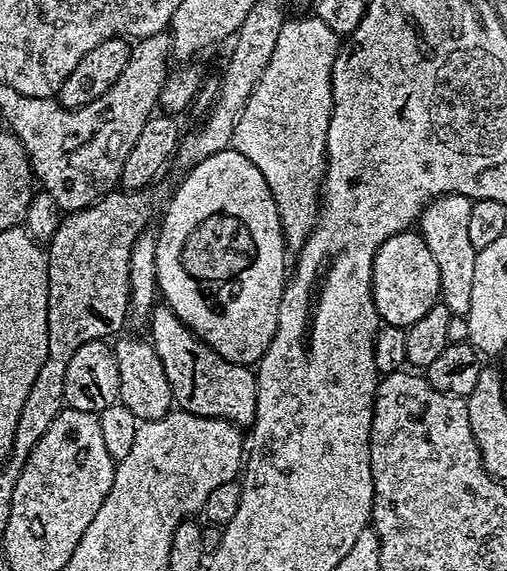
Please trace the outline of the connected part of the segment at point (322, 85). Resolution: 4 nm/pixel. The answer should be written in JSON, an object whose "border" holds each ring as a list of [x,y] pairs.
{"border":[[[308,16],[295,18],[292,22],[291,19],[284,21],[281,36],[277,36],[277,48],[273,48],[273,56],[269,59],[269,68],[265,68],[261,80],[257,80],[257,88],[253,88],[233,132],[230,149],[245,156],[245,160],[249,160],[249,164],[253,164],[259,169],[261,176],[265,176],[265,184],[269,184],[269,192],[277,204],[284,243],[291,252],[302,249],[319,218],[321,191],[327,172],[331,73],[340,45],[340,35],[335,34],[333,28],[325,24],[325,20]]]}

